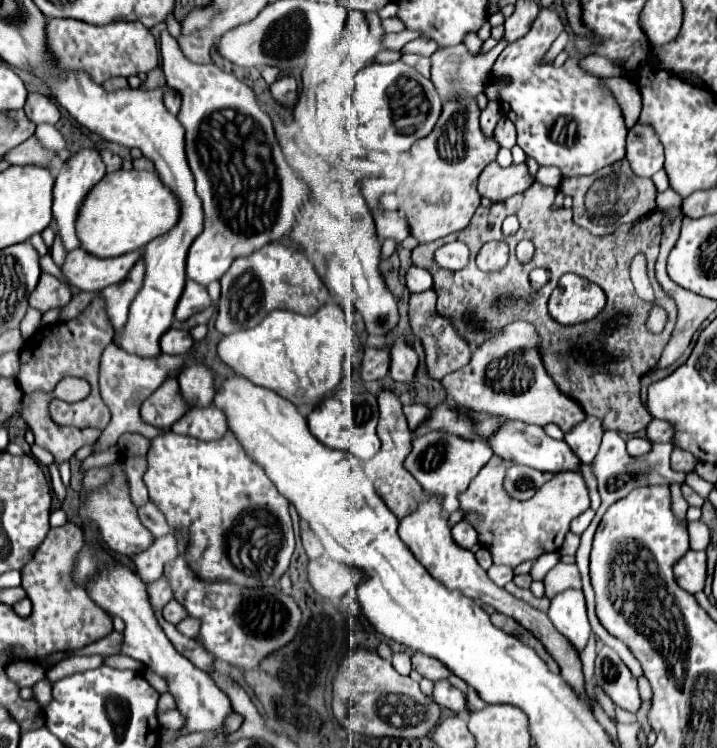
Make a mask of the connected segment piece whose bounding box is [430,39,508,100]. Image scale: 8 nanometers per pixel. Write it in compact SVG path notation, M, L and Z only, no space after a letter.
M501 39L496 45L496 50L490 50L488 54L482 54L482 56L470 54L464 44L450 46L450 48L438 48L430 56L430 60L432 60L432 82L436 84L438 94L442 96L442 100L450 100L450 98L458 98L458 96L476 98L478 94L482 94L486 84L490 82L490 72L492 72L494 62L507 44L506 40Z

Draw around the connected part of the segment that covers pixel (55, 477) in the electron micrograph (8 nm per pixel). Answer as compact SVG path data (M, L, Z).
M56 462L50 466L50 478L51 488L54 494L56 494L56 498L62 502L64 500L64 496L66 496L66 488L64 488L59 470L56 468Z

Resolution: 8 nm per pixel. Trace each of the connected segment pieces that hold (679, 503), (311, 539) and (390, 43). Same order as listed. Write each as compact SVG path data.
M675 483L670 486L672 498L672 510L677 520L683 520L689 507L681 492L681 484Z
M310 530L308 532L302 532L302 544L304 544L304 550L306 550L308 558L318 558L324 552L320 540L316 540L314 532L310 532Z
M404 30L400 34L386 34L384 38L384 46L390 48L390 50L402 50L404 44L408 44L410 40L418 38L420 32L414 32L414 30Z

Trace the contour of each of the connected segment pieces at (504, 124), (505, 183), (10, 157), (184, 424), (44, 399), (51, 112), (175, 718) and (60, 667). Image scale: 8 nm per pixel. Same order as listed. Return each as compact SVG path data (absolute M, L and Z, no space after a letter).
M502 118L494 130L494 136L502 148L512 148L516 144L516 128L514 128L512 120Z
M490 162L478 178L478 192L480 196L498 202L524 192L532 182L530 174L516 174L516 166L502 168L496 162Z
M30 136L26 142L16 146L14 150L10 150L4 160L8 160L10 164L18 164L18 166L42 166L42 168L50 168L54 158L56 158L54 150L44 148L38 142L36 136Z
M192 408L186 412L178 422L172 424L172 432L182 436L192 436L198 440L220 440L226 434L226 420L224 414L214 408Z
M52 392L24 394L20 416L34 432L38 446L52 452L56 460L70 460L78 448L94 444L100 436L100 430L54 424L46 408L52 398Z
M38 92L28 94L24 112L26 112L26 116L28 116L34 124L42 124L42 122L56 124L56 122L60 120L60 110L58 110L58 106L54 104L54 100L48 98L48 96L44 96L44 94L38 94Z
M168 710L158 716L158 722L162 728L182 728L186 724L186 718L180 714L180 710Z
M70 656L58 664L52 664L46 668L46 678L50 682L58 682L60 678L66 678L70 674L76 674L76 672L84 672L84 670L90 670L90 668L98 668L102 666L104 662L104 656Z

